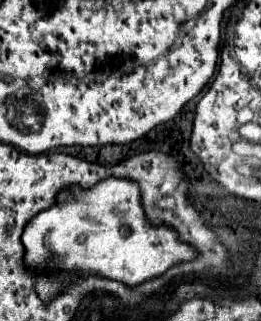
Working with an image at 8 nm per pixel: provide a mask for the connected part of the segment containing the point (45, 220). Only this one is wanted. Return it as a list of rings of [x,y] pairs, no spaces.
[[[109,177],[87,191],[69,189],[69,193],[61,193],[61,201],[53,209],[45,209],[45,213],[29,221],[23,233],[23,245],[29,267],[51,269],[49,277],[37,281],[37,293],[41,293],[43,301],[61,293],[81,273],[103,275],[135,287],[151,277],[163,275],[171,265],[191,261],[197,255],[195,249],[177,241],[173,229],[151,227],[145,221],[137,185],[117,177]]]

